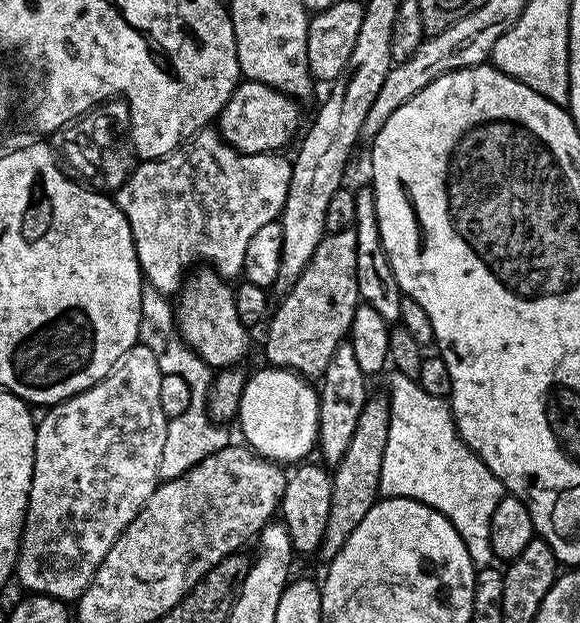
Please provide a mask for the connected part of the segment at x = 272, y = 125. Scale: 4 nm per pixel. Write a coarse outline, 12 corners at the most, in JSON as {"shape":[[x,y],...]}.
{"shape":[[240,79],[217,117],[245,154],[300,135],[295,97]]}

